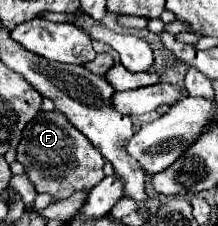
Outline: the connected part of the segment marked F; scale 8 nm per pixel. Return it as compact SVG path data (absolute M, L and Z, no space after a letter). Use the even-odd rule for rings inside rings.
M41 111L25 125L17 145L17 161L25 165L37 193L51 193L55 201L71 197L77 189L91 189L105 177L103 155L69 123L69 119L65 119L63 113L57 111Z

